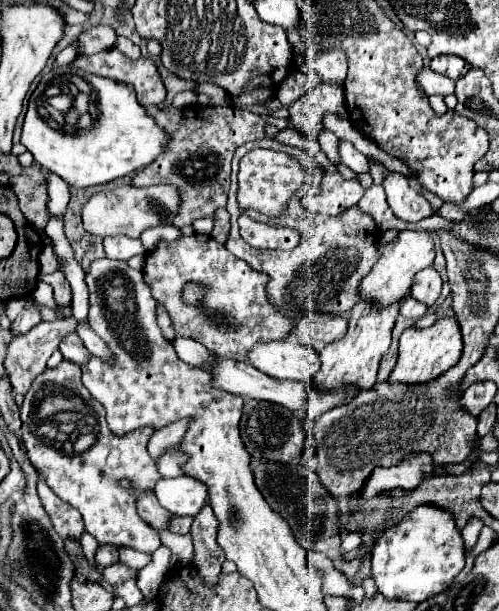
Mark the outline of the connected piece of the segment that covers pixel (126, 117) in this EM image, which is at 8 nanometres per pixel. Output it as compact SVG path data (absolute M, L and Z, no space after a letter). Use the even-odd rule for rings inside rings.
M83 72L83 78L91 86L97 98L99 114L89 130L65 134L53 130L35 110L33 102L28 103L21 144L35 156L35 160L51 174L61 176L73 188L85 188L95 184L107 184L115 178L127 176L151 164L167 144L167 134L155 124L147 110L137 102L135 88L131 84L115 82L105 76ZM33 142L51 142L53 146L33 146Z

